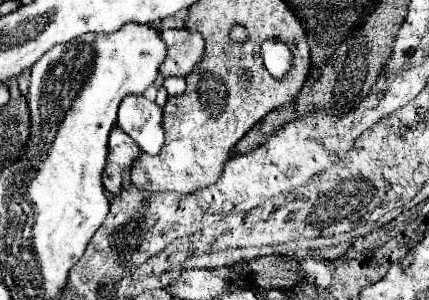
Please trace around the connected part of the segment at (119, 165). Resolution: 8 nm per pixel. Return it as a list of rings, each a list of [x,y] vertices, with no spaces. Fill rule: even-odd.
[[[113,127],[109,135],[109,155],[103,175],[103,185],[113,197],[121,193],[123,171],[131,169],[133,161],[137,161],[139,155],[141,155],[139,145],[135,145],[135,141],[129,135],[125,135],[119,127]]]

